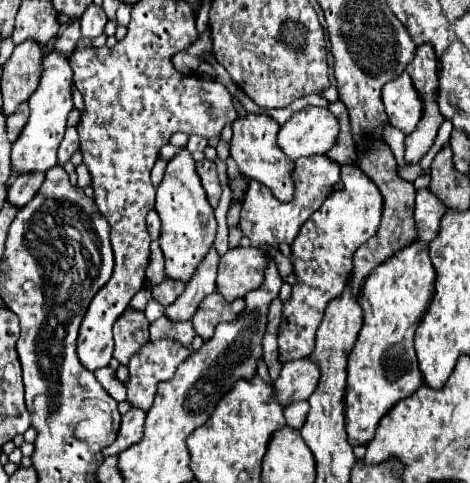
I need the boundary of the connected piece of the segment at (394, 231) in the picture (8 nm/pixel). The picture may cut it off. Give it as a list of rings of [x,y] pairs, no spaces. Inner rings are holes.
[[[365,140],[363,144],[359,144],[357,150],[357,164],[359,168],[377,184],[379,192],[383,194],[383,218],[381,218],[381,226],[379,232],[375,234],[375,238],[367,240],[353,258],[353,274],[351,274],[351,288],[353,294],[359,294],[359,288],[363,286],[365,278],[371,274],[373,268],[377,268],[379,264],[383,264],[385,260],[389,260],[395,252],[399,252],[403,246],[409,246],[417,240],[417,230],[415,230],[415,222],[413,222],[413,210],[415,210],[415,188],[411,182],[401,180],[395,172],[395,158],[389,150],[387,144],[375,142],[375,140]]]

